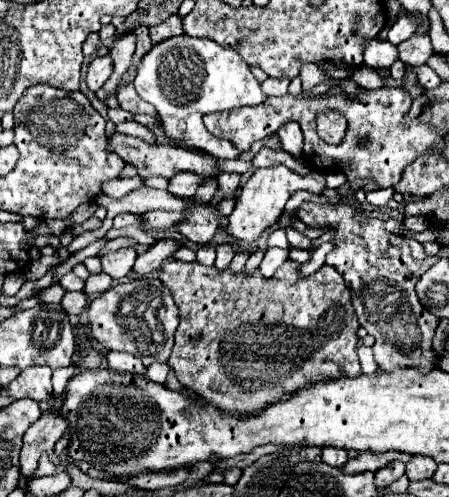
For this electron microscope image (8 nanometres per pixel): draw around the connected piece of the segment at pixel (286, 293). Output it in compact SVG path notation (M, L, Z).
M173 260L173 262L165 262L159 268L159 280L171 290L171 296L179 308L179 328L175 332L175 346L169 358L169 366L175 370L177 380L187 386L189 390L197 392L199 396L203 396L207 402L217 404L217 408L225 408L225 412L255 412L255 410L263 410L269 404L275 404L277 400L285 400L291 396L291 392L297 392L305 386L309 386L311 382L325 382L325 380L335 380L341 376L359 376L361 374L361 366L359 366L359 358L357 358L357 316L353 312L353 304L351 304L351 292L347 288L347 284L341 280L341 276L337 276L335 268L331 266L321 266L313 276L309 278L299 278L299 264L295 262L285 262L273 278L265 280L259 270L255 270L253 276L233 276L229 270L225 272L217 272L217 268L213 266L201 266L199 262L181 262L181 260Z

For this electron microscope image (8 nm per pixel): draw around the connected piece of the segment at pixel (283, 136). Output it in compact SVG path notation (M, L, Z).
M289 122L285 126L279 128L277 132L279 140L281 140L281 148L289 154L293 154L295 158L299 158L303 154L303 132L295 122Z

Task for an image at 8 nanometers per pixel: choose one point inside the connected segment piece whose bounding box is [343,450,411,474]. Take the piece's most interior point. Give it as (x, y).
(372, 461)

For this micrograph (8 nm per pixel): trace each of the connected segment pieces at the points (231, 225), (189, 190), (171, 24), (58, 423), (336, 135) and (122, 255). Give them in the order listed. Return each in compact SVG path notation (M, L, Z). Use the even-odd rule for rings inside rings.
M285 166L255 170L253 176L241 188L239 198L235 200L235 208L233 208L231 216L229 216L225 234L235 238L235 240L243 240L243 242L257 240L265 228L273 226L279 220L279 216L285 210L285 202L293 196L295 190L307 190L321 195L326 188L325 178L326 176L319 172L314 172L314 175L309 173L307 176L299 176L299 174L291 172Z
M177 174L175 178L169 180L169 188L167 192L177 196L177 198L193 198L197 192L197 186L203 182L203 178L193 176L193 174ZM185 176L185 178L183 178Z
M173 14L167 22L149 28L149 38L151 38L153 44L159 44L161 40L173 38L177 34L183 34L183 24L181 24L181 18L177 14Z
M43 412L41 418L27 428L21 448L21 474L25 478L33 478L41 454L53 448L65 430L67 420L55 412Z
M331 108L321 110L321 112L317 112L315 122L317 122L317 132L323 142L333 144L333 146L343 142L345 132L347 132L347 120L341 112L333 112Z
M121 248L119 252L107 254L107 256L101 258L103 272L109 274L113 280L119 280L119 278L123 278L131 272L135 258L137 258L135 248Z

